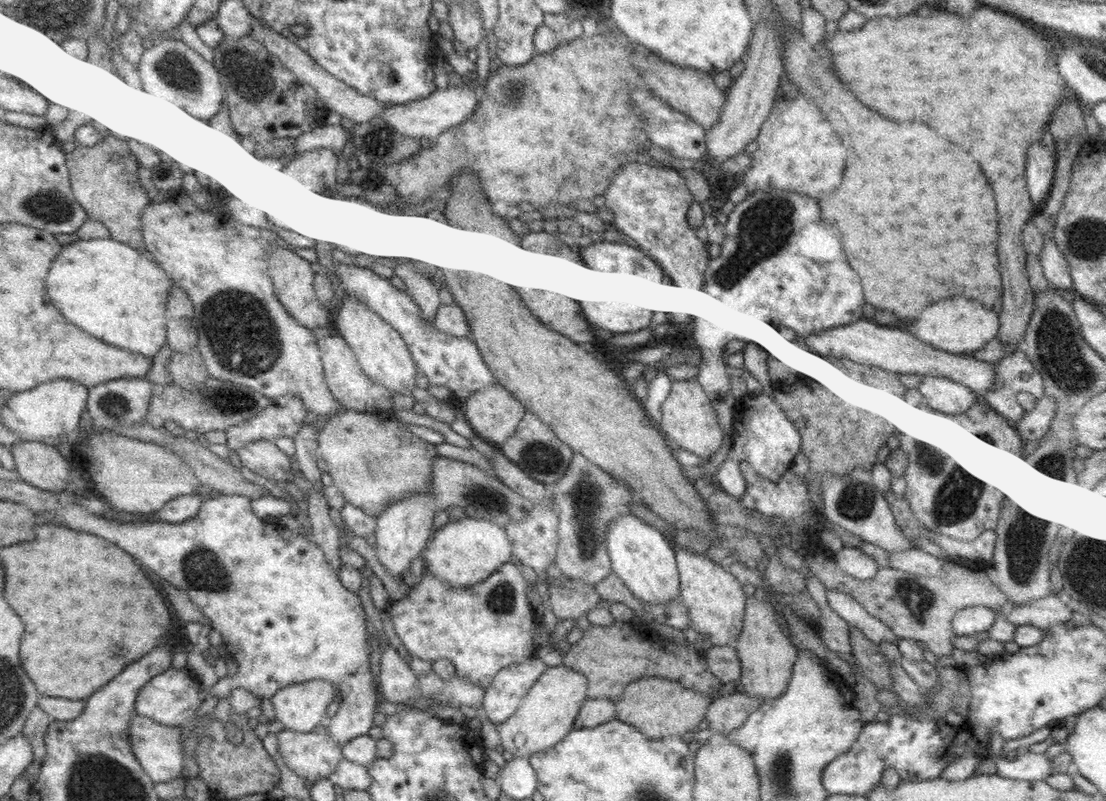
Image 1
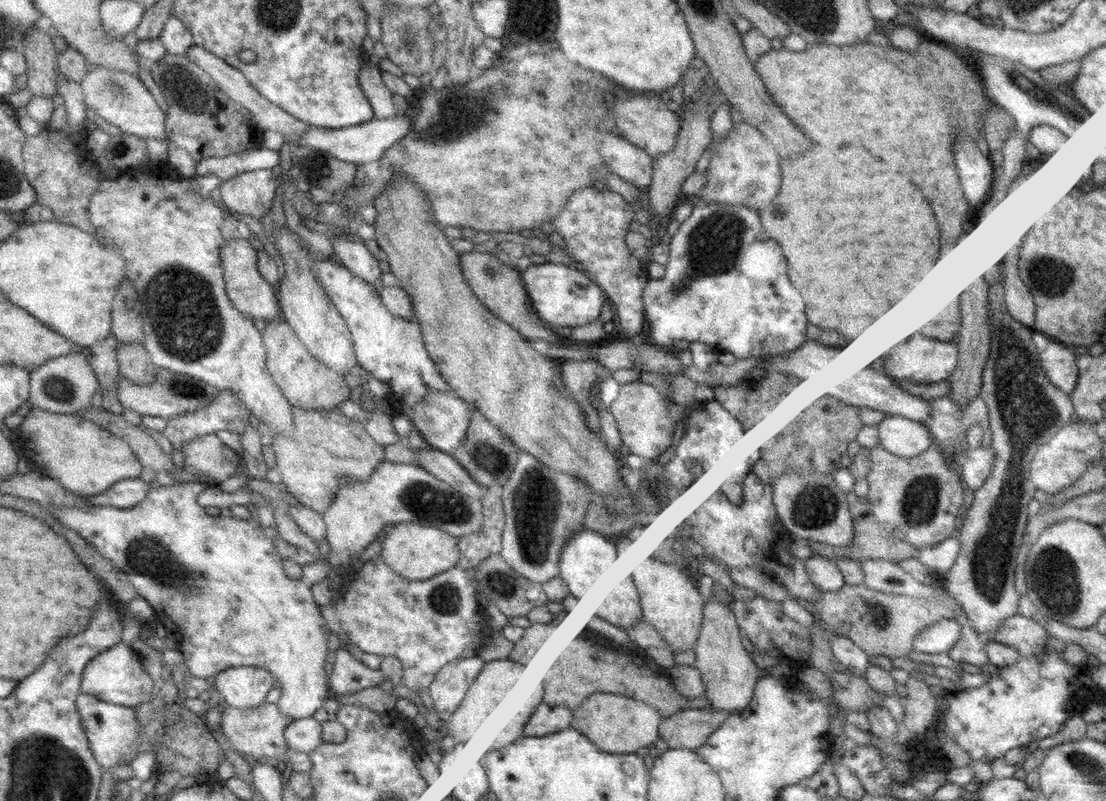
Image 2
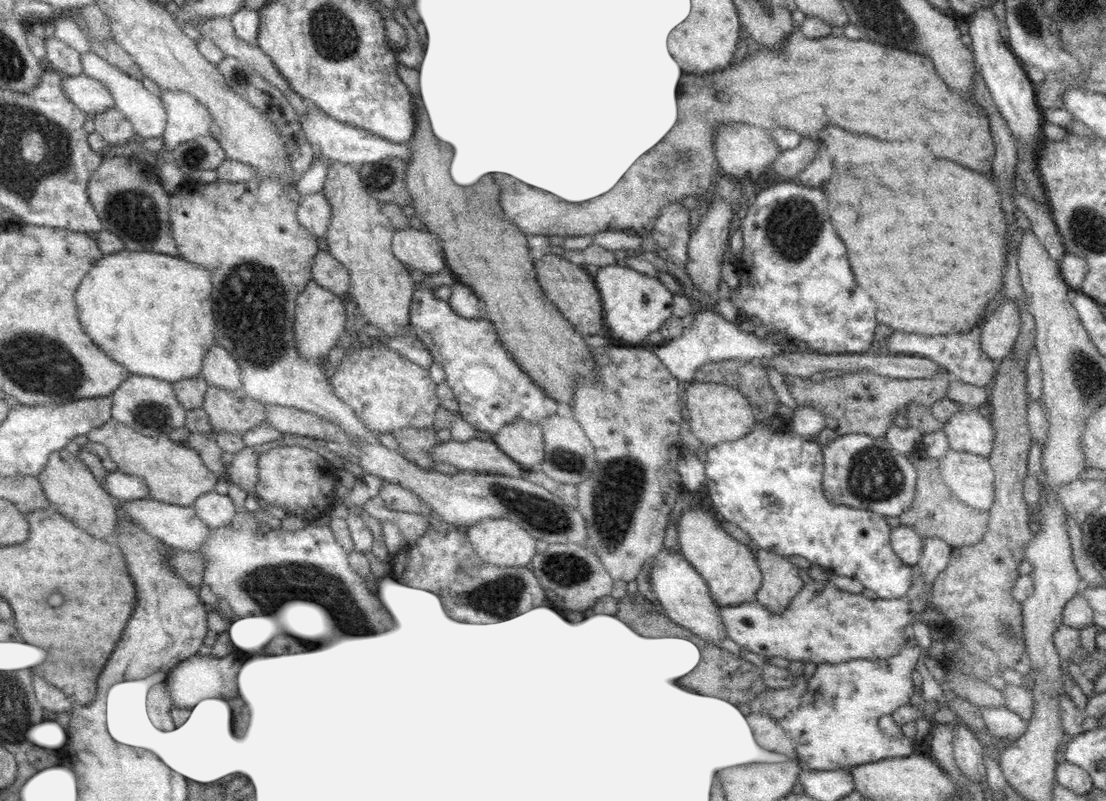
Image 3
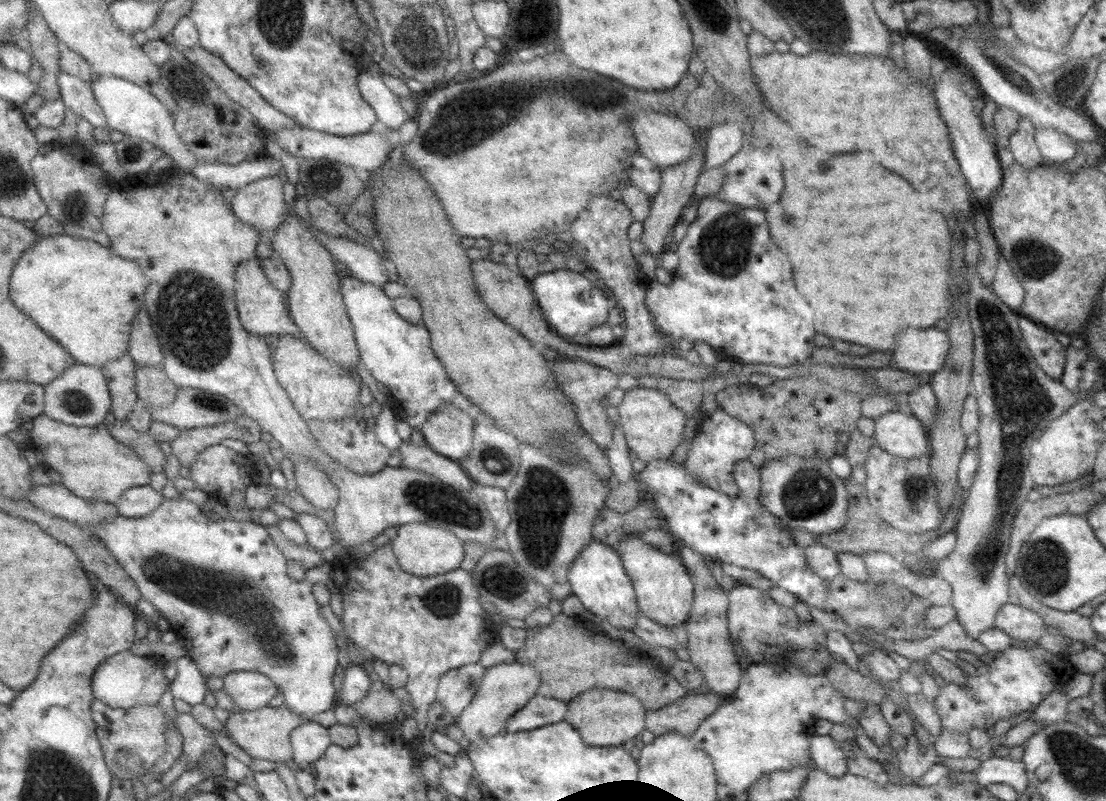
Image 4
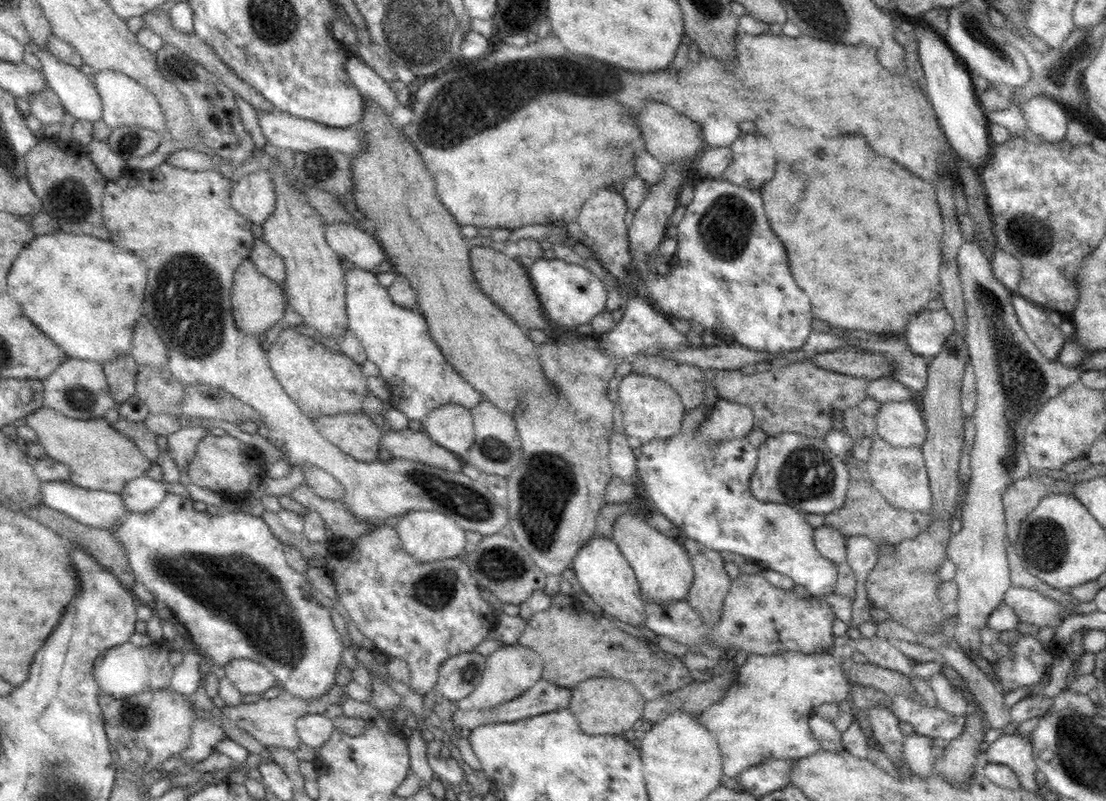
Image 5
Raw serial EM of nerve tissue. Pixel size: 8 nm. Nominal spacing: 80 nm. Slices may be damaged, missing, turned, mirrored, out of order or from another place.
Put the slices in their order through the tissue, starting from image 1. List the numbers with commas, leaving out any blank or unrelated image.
1, 2, 4, 5, 3

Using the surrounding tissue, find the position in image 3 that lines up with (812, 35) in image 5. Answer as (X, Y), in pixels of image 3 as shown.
(873, 39)

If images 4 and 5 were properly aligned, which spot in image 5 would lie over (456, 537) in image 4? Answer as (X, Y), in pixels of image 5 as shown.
(455, 526)

